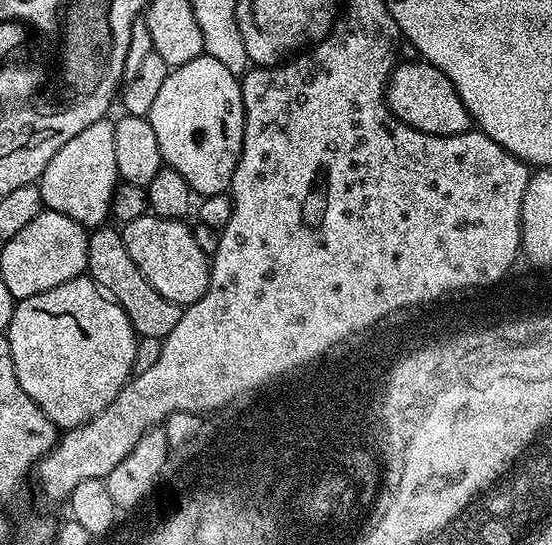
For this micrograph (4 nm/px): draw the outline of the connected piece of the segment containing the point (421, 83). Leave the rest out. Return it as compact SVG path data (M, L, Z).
M400 60L387 80L387 105L398 121L429 135L448 137L454 133L466 133L472 128L473 118L467 114L461 95L449 83L449 79L428 61Z

